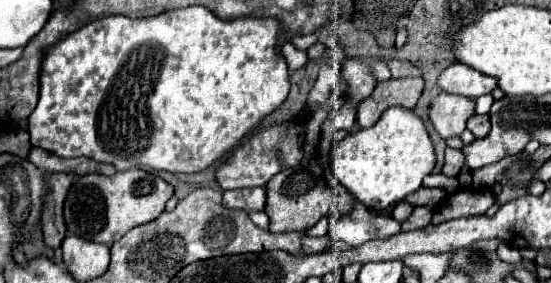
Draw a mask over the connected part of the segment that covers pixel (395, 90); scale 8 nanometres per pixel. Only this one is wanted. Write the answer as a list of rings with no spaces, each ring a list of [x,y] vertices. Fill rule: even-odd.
[[[404,77],[404,79],[388,79],[380,81],[374,89],[374,93],[364,99],[358,105],[358,125],[360,127],[372,127],[380,115],[388,107],[406,107],[414,109],[416,101],[420,99],[424,89],[424,79],[422,77]]]

